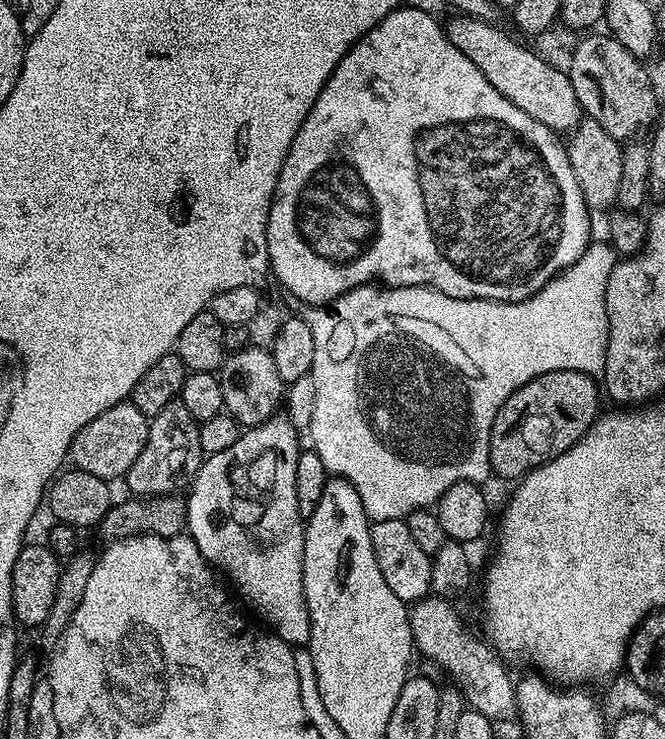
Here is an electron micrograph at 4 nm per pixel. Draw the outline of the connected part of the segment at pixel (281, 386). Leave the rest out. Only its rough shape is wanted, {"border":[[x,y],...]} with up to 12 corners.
{"border":[[267,347],[220,365],[224,412],[250,429],[277,415],[286,392]]}

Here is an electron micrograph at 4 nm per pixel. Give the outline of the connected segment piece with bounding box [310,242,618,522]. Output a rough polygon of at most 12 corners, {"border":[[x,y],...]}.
{"border":[[611,243],[517,304],[311,309],[311,451],[369,521],[492,476],[502,402],[606,362]]}

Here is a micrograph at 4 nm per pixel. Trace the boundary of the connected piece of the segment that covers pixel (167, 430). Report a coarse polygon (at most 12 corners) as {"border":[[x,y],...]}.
{"border":[[182,403],[148,421],[128,470],[136,498],[187,489],[206,456]]}

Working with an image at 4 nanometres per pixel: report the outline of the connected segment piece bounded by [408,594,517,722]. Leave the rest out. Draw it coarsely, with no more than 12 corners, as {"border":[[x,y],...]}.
{"border":[[447,599],[408,613],[415,651],[452,675],[494,722],[517,715],[516,685],[491,643],[470,640]]}

